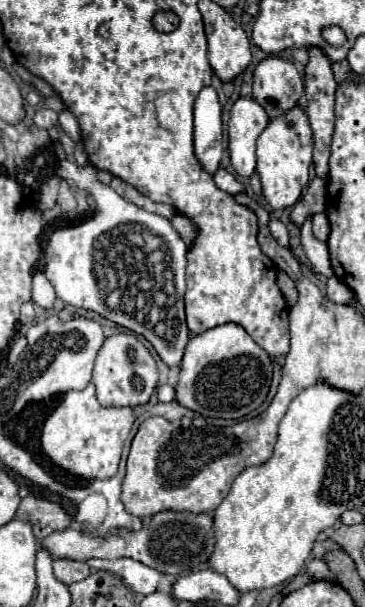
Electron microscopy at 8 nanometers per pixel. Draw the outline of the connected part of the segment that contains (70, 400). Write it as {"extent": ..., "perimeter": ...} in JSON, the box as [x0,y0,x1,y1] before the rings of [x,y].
{"extent":[41,381,133,479],"perimeter":[[[93,381],[83,391],[65,393],[59,407],[47,417],[41,447],[53,463],[85,479],[111,479],[117,473],[123,443],[133,427],[131,407],[103,407],[97,401]]]}

